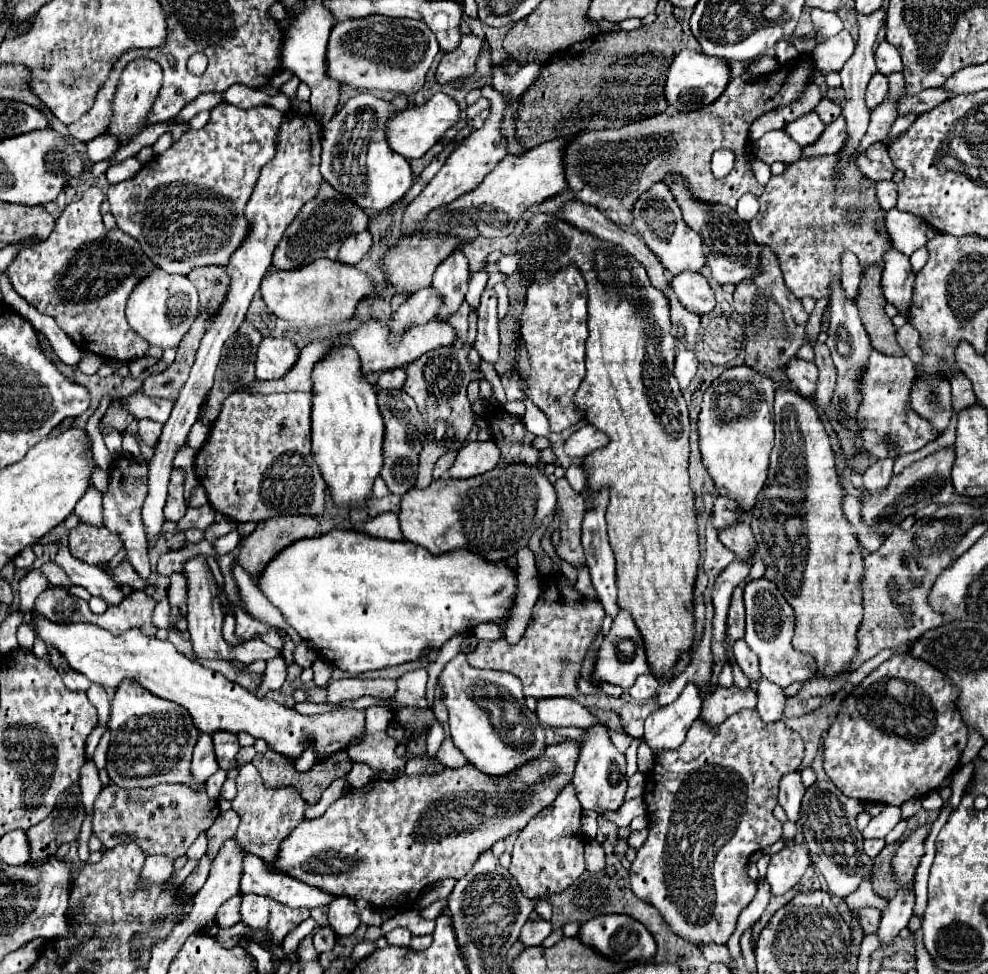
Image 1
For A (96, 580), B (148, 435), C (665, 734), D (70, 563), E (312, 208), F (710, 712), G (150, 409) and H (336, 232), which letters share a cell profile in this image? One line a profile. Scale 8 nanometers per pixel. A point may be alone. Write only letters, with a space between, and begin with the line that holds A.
A D
B
C
E H
F
G

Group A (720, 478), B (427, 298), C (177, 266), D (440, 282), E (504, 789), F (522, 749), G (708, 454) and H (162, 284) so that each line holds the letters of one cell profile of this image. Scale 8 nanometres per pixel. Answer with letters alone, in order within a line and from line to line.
A G
B
C
D
E
F
H

